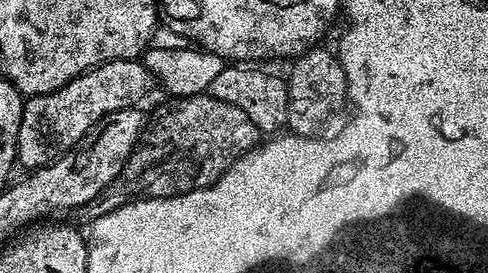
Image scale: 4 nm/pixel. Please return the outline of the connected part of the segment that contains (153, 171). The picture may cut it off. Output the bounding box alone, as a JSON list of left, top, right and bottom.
[74,94,260,226]

